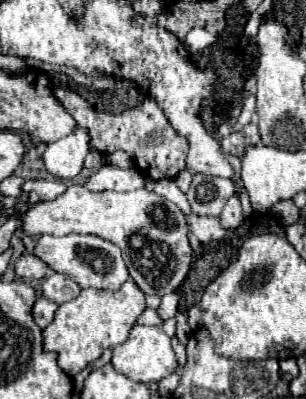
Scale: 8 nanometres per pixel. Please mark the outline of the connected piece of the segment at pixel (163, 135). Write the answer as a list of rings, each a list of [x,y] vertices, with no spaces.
[[[54,88],[52,94],[60,104],[66,108],[66,112],[76,120],[78,128],[88,128],[90,146],[96,148],[102,154],[112,154],[116,150],[124,150],[134,160],[136,168],[144,178],[150,178],[154,182],[164,178],[174,178],[180,174],[186,166],[186,154],[188,154],[188,142],[178,136],[158,104],[152,98],[146,98],[138,108],[126,110],[122,114],[110,114],[110,112],[96,112],[94,108],[86,106],[86,102],[72,90],[66,88]]]

